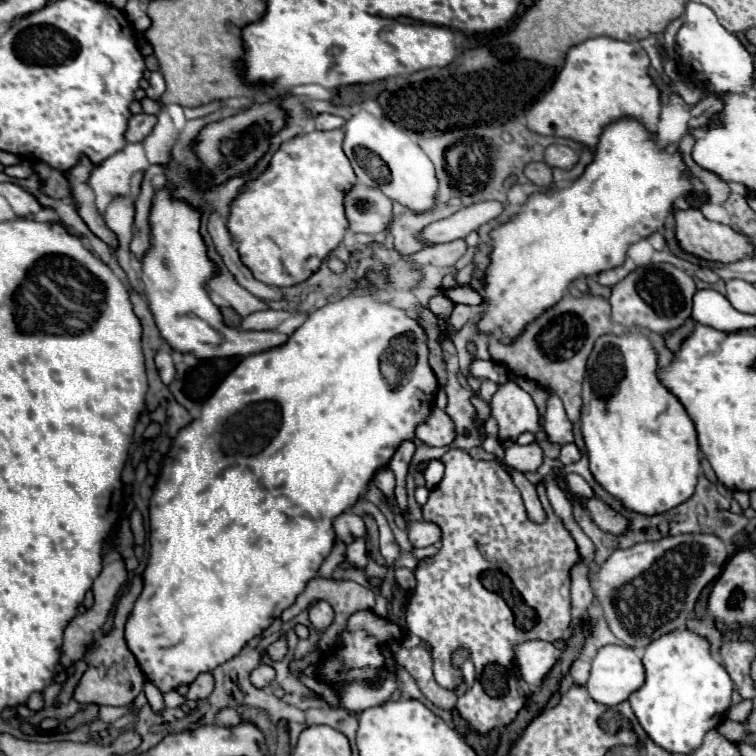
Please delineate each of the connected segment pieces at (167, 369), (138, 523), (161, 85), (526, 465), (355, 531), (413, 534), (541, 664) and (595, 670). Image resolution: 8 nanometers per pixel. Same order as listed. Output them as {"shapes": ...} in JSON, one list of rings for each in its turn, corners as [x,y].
{"shapes":[[[[158,352],[156,354],[156,368],[160,372],[160,378],[164,384],[170,384],[174,380],[174,374],[176,374],[176,368],[174,368],[174,362],[172,362],[172,356],[168,352]]],[[[140,512],[132,514],[132,530],[136,534],[136,544],[142,544],[144,542],[144,522],[142,522]]],[[[152,72],[152,76],[148,78],[148,86],[146,86],[146,94],[148,98],[152,100],[160,100],[160,96],[164,94],[166,90],[166,84],[162,74],[160,72]]],[[[532,442],[532,444],[526,444],[526,446],[520,446],[520,444],[512,444],[506,448],[506,456],[504,456],[504,462],[510,466],[510,468],[516,468],[520,472],[534,472],[538,470],[538,466],[542,464],[542,448]]],[[[344,512],[334,520],[334,530],[340,542],[350,544],[356,538],[364,538],[366,536],[366,526],[364,520],[352,512]]],[[[408,522],[408,538],[414,548],[426,548],[440,540],[440,528],[432,522]]],[[[530,640],[516,646],[516,662],[520,674],[532,688],[538,688],[542,684],[544,676],[556,664],[558,656],[560,650],[554,644],[542,640]]],[[[604,646],[598,650],[596,658],[592,660],[590,680],[586,684],[586,690],[598,704],[616,706],[628,700],[628,696],[636,692],[642,684],[644,684],[644,666],[640,654],[628,646]]]]}

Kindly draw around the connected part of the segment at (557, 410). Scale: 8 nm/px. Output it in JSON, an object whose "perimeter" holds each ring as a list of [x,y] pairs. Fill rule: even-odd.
{"perimeter":[[[550,394],[550,398],[548,398],[544,432],[548,434],[550,442],[556,442],[556,444],[568,444],[574,440],[572,422],[568,420],[566,410],[562,406],[562,400],[556,394]]]}

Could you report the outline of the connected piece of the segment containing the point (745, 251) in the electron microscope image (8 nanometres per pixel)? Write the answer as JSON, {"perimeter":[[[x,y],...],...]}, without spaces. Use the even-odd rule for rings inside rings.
{"perimeter":[[[690,208],[690,210],[678,210],[674,214],[676,218],[676,238],[680,242],[680,246],[698,256],[698,258],[704,258],[704,260],[716,260],[716,262],[722,262],[722,264],[728,264],[728,262],[738,262],[742,258],[750,258],[754,254],[754,244],[740,232],[736,232],[734,228],[730,226],[724,226],[720,222],[712,222],[708,220],[700,210],[696,208]]]}

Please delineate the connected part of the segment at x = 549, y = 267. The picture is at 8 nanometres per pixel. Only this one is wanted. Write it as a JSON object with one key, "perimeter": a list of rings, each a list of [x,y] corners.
{"perimeter":[[[624,116],[608,124],[596,144],[594,160],[586,166],[584,174],[572,182],[572,186],[552,194],[532,194],[520,214],[490,234],[494,250],[490,254],[492,264],[486,270],[486,288],[482,292],[486,314],[478,328],[482,332],[496,334],[502,342],[512,342],[528,322],[536,320],[536,316],[562,298],[570,282],[580,276],[596,276],[598,272],[624,264],[628,246],[658,232],[676,198],[690,192],[694,192],[694,186],[678,150],[660,148],[654,134],[636,118]]]}

